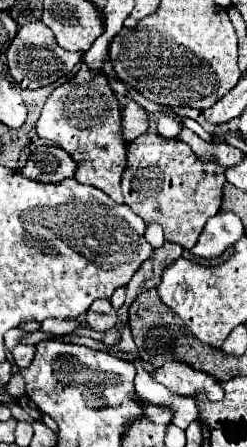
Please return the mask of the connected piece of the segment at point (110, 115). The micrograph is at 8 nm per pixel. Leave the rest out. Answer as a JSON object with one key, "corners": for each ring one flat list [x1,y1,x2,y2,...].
{"corners":[[80,67,80,71,76,73,76,77,72,77,70,81,62,83,56,91,52,91,46,99,46,105,42,109,42,115,36,123,36,131,40,137,54,141,56,145,60,145,64,151,70,153,70,157,76,161,78,169,76,169,76,181,84,183,84,185,92,185,102,189,112,201,122,203,122,191,120,191,120,175,124,169,124,159,126,159,126,141,122,139,122,131,120,131,120,105,108,85,108,81,92,81,98,75,92,75,88,71,88,67]]}

